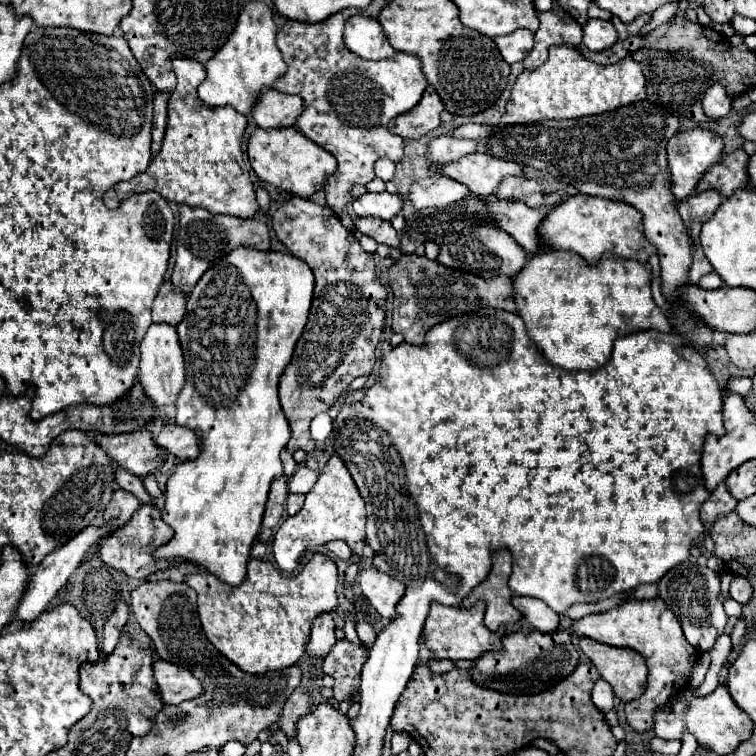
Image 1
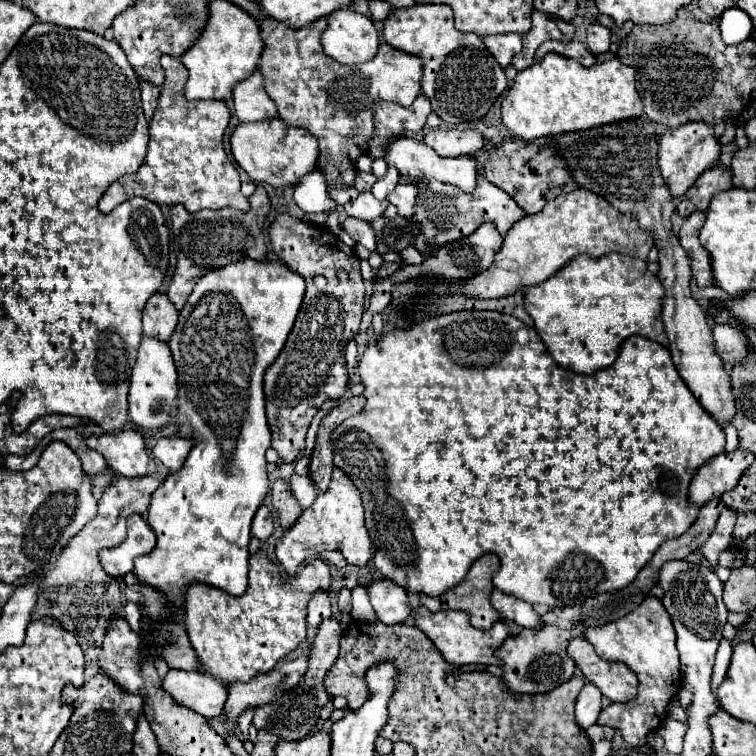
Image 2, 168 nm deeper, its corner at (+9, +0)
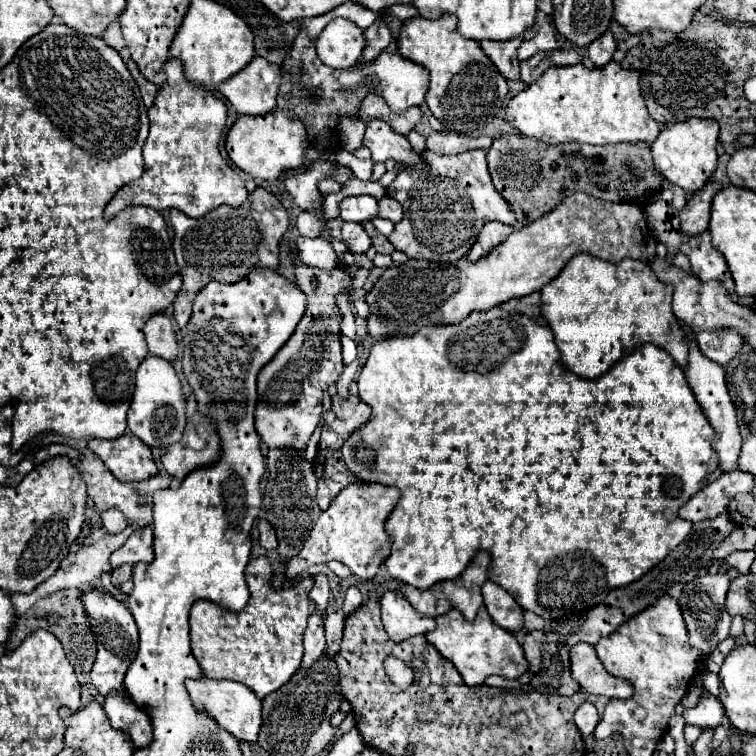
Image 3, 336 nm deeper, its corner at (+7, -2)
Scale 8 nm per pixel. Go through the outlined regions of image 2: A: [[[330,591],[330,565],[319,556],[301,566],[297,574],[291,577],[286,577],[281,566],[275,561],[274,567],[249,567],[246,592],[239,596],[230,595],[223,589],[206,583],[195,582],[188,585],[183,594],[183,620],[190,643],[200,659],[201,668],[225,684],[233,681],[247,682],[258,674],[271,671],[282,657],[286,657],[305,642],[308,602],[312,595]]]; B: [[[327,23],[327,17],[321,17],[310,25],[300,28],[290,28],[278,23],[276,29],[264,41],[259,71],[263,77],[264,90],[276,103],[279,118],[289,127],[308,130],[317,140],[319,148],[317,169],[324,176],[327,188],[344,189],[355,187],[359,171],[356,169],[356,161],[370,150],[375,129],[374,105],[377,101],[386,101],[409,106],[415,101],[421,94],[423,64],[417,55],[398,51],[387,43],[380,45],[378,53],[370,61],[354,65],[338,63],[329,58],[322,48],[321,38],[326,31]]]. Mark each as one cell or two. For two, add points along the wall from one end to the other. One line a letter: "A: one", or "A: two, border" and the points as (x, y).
A: one
B: one

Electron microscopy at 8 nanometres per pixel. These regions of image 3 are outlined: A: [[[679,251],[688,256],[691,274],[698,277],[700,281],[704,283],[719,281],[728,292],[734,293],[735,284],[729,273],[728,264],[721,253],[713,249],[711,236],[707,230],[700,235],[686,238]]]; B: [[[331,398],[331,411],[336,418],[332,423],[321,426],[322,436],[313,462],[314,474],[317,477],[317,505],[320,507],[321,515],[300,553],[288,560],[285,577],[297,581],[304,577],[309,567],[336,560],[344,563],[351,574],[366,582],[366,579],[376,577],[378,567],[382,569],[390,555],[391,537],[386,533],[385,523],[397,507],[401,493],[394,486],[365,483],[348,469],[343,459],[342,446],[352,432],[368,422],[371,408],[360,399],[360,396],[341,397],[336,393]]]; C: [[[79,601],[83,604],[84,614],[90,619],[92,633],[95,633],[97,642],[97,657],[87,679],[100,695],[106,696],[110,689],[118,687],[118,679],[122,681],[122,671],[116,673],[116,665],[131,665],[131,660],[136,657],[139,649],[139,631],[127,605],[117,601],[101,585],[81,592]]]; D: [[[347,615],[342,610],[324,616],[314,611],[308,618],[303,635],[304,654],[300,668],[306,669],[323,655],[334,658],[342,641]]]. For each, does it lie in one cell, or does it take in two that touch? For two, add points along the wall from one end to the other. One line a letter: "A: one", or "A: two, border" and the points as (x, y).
A: one
B: two, border (364, 483), (348, 484), (321, 512)
C: one
D: two, border (324, 616), (324, 635), (325, 654)

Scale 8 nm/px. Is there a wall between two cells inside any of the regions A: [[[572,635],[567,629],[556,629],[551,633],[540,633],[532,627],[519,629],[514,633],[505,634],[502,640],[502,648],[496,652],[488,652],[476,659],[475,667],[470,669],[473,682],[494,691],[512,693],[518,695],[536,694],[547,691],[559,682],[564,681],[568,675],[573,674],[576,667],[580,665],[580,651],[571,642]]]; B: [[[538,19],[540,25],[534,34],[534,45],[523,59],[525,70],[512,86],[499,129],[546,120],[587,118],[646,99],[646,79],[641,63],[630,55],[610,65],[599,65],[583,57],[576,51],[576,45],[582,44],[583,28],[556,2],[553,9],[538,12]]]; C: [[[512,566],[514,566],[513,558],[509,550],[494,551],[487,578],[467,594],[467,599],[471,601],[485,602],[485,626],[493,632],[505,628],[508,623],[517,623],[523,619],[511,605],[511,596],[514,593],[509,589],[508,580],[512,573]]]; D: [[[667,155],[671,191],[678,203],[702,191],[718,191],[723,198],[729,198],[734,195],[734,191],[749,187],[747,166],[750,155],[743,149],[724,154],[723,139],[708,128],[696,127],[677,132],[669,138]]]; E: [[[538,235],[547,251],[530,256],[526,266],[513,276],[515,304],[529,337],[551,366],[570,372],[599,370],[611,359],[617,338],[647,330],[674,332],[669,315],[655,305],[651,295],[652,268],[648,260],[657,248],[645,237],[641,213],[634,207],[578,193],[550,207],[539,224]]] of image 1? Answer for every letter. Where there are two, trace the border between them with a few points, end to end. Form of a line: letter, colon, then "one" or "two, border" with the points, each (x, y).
A: one
B: two, border (575, 47), (567, 44), (553, 45), (547, 51), (546, 59), (539, 66), (525, 70)
C: one
D: two, border (724, 154), (698, 181), (694, 189), (695, 192)
E: two, border (547, 250), (574, 251), (588, 263), (596, 263), (608, 251), (618, 256), (647, 262)

